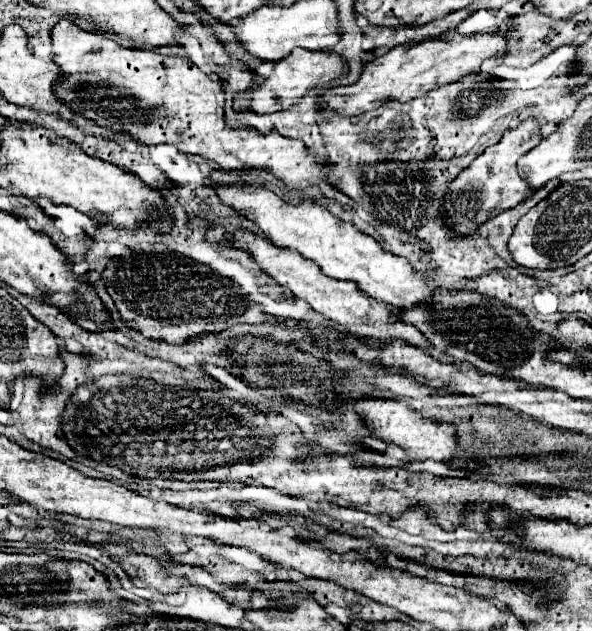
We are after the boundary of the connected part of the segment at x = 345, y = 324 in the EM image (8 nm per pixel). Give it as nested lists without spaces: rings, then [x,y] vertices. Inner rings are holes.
[[[208,228],[206,240],[210,240],[210,242],[230,240],[236,248],[248,250],[254,256],[254,260],[258,262],[258,266],[262,270],[266,270],[278,284],[282,284],[294,296],[306,300],[316,312],[324,314],[332,322],[340,324],[340,328],[346,334],[352,334],[356,338],[370,338],[370,340],[406,340],[406,344],[414,344],[416,348],[426,348],[428,352],[432,352],[432,344],[426,340],[426,336],[422,336],[422,332],[418,332],[418,328],[414,328],[412,324],[406,324],[402,320],[402,310],[388,308],[388,304],[366,296],[354,282],[334,280],[334,278],[322,274],[322,270],[312,260],[306,260],[292,250],[278,248],[278,246],[270,244],[264,236],[250,234],[250,232],[236,232],[234,236],[226,238],[224,228]]]

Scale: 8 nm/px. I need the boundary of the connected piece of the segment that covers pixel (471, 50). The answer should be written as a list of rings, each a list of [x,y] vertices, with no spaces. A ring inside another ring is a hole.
[[[504,32],[494,34],[456,34],[454,38],[430,38],[418,44],[400,44],[388,54],[372,60],[364,66],[360,80],[352,86],[338,86],[322,92],[322,108],[338,110],[346,116],[356,116],[370,112],[370,108],[380,106],[374,102],[398,100],[408,102],[412,98],[424,96],[426,92],[440,88],[442,84],[456,82],[462,76],[480,72],[480,66],[488,58],[504,58],[508,54],[508,36]]]

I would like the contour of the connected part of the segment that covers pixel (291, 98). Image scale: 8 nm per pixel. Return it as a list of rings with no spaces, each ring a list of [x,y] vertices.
[[[294,48],[294,52],[290,56],[276,62],[276,70],[272,72],[272,76],[268,76],[258,88],[252,88],[250,92],[236,96],[234,108],[236,110],[248,108],[258,114],[286,110],[290,106],[298,104],[298,100],[302,96],[306,96],[306,92],[312,92],[320,84],[328,84],[332,80],[344,78],[346,74],[348,74],[348,64],[342,56],[338,56],[334,52],[306,52],[304,48]]]

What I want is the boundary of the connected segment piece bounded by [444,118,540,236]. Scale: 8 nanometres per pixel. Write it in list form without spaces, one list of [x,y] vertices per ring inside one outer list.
[[[528,118],[520,122],[518,128],[506,130],[502,140],[490,148],[486,148],[468,168],[464,168],[458,178],[450,184],[444,204],[444,218],[448,226],[452,226],[458,234],[474,234],[478,226],[482,226],[490,216],[496,216],[502,210],[514,208],[518,202],[526,200],[530,194],[530,186],[526,180],[518,176],[516,162],[520,156],[528,154],[540,142],[540,122],[536,118]]]

